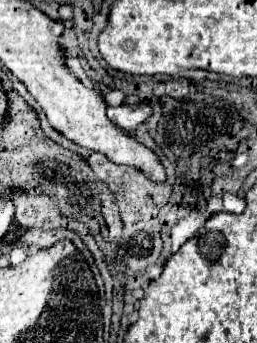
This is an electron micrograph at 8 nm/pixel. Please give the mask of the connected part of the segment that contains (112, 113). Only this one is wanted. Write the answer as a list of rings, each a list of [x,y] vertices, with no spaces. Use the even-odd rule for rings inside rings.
[[[133,104],[133,106],[117,106],[117,108],[109,108],[107,110],[107,118],[115,124],[115,126],[119,126],[119,128],[123,128],[125,132],[131,132],[131,130],[135,130],[135,126],[139,126],[139,124],[143,124],[149,116],[151,116],[151,108],[147,106],[147,104]]]

